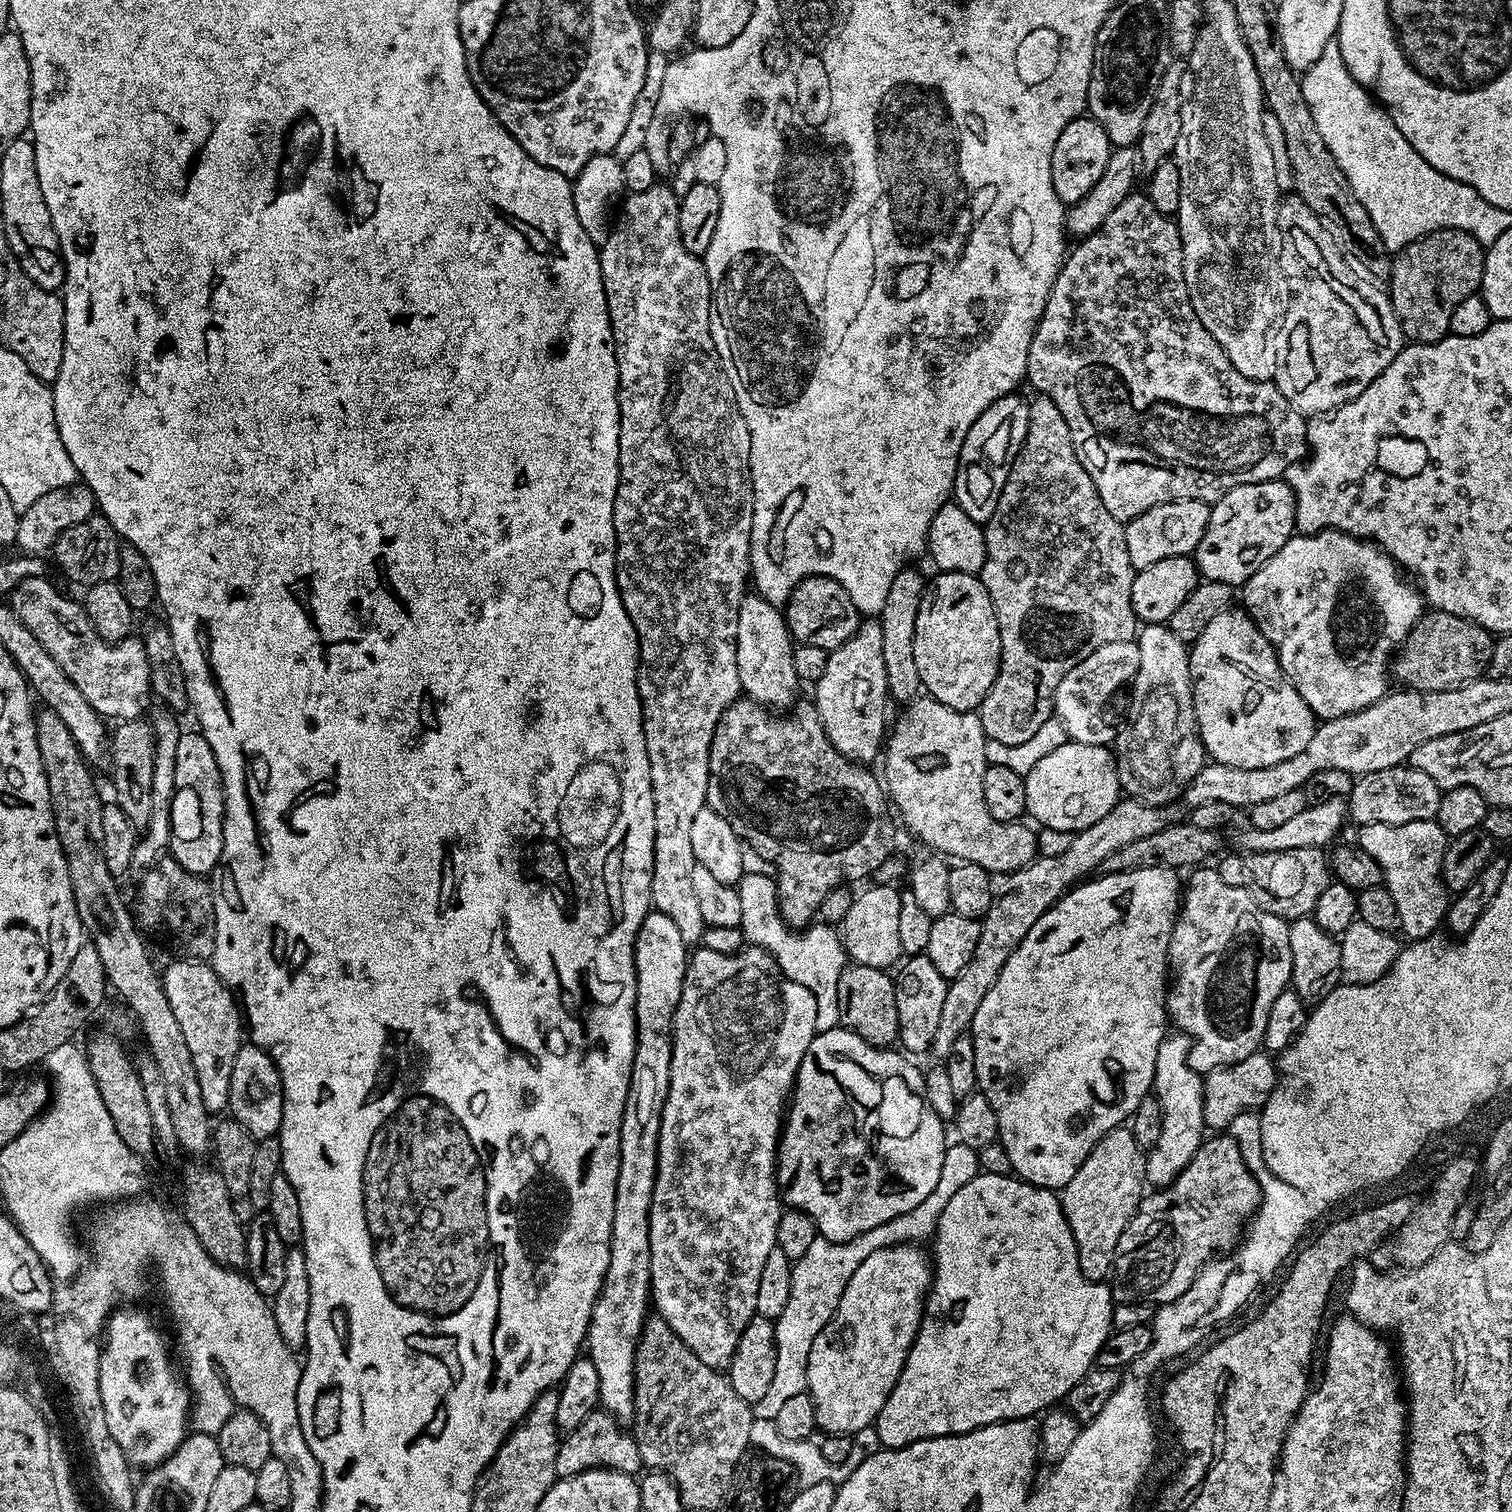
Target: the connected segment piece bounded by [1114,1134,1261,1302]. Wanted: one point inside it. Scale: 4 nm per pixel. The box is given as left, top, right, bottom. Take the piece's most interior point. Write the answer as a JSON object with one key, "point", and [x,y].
{"point":[1177,1229]}

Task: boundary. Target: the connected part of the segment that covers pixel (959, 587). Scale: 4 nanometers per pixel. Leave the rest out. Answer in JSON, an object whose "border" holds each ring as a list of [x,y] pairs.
{"border":[[[940,572],[937,577],[933,588],[924,588],[924,601],[920,604],[916,619],[914,662],[918,666],[918,678],[923,691],[931,699],[950,706],[955,712],[971,712],[979,709],[1000,668],[1000,631],[994,602],[979,575]]]}

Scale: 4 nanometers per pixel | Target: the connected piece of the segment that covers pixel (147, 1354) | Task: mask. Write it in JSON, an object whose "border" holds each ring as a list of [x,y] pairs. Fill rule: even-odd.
{"border":[[[132,1308],[128,1312],[128,1320],[116,1319],[109,1319],[102,1329],[104,1340],[102,1336],[98,1370],[102,1410],[106,1426],[114,1442],[118,1442],[118,1446],[126,1454],[128,1463],[137,1469],[151,1470],[166,1458],[170,1458],[170,1454],[174,1454],[174,1450],[178,1450],[178,1446],[184,1441],[190,1424],[190,1392],[178,1368],[176,1373],[176,1368],[168,1357],[168,1340],[164,1337],[159,1322],[150,1313]]]}

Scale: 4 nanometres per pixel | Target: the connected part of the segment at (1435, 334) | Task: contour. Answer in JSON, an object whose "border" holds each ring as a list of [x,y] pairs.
{"border":[[[1443,228],[1410,242],[1401,252],[1397,252],[1391,257],[1390,299],[1392,309],[1400,323],[1401,333],[1409,341],[1417,344],[1433,344],[1449,335],[1450,314],[1454,314],[1458,302],[1462,302],[1462,298],[1479,293],[1484,273],[1485,251],[1485,245],[1478,243],[1470,234],[1466,234],[1462,230]]]}

